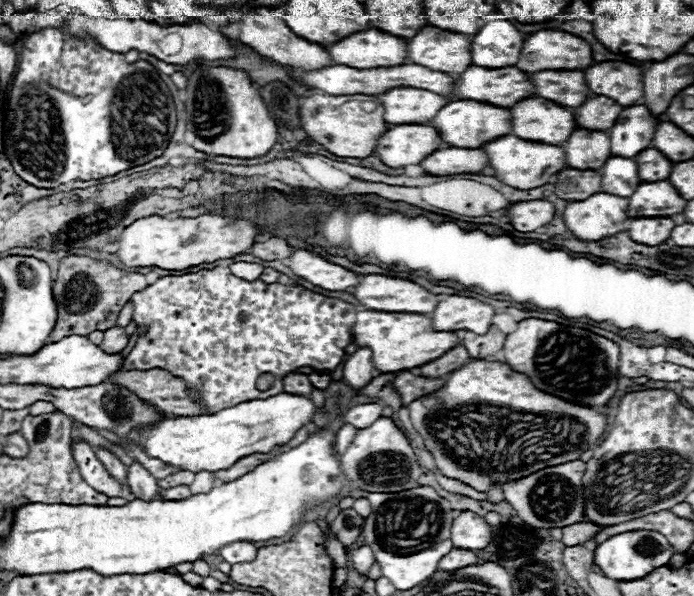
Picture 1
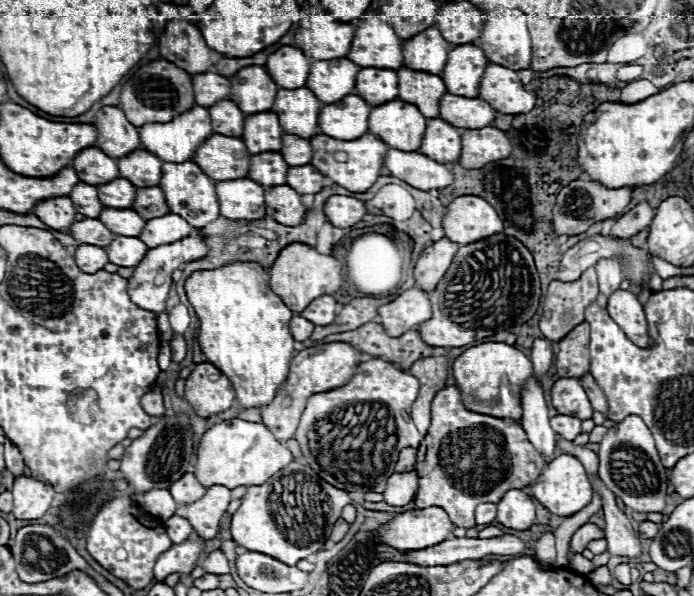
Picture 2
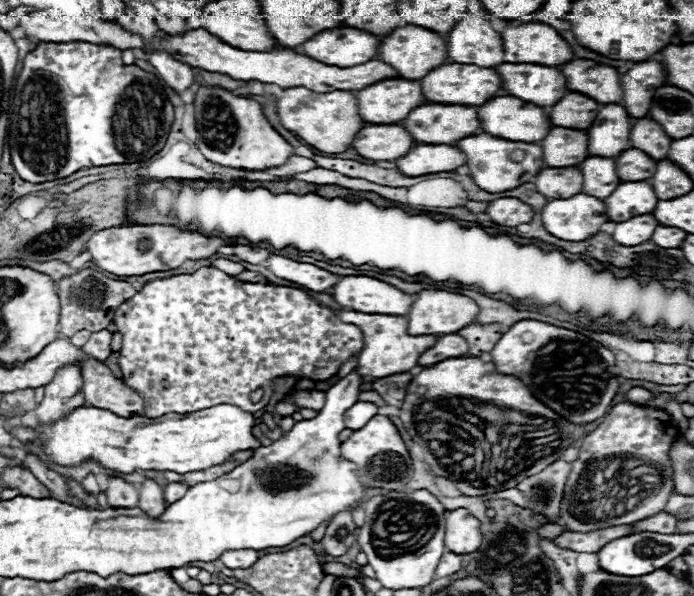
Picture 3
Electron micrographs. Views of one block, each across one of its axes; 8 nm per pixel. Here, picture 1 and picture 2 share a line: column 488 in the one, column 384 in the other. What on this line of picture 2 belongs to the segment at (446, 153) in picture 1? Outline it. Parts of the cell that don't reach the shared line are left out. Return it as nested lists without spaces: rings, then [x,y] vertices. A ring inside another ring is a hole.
[[[390,148],[384,158],[384,166],[392,176],[426,192],[444,190],[454,180],[454,174],[446,168],[446,164],[440,164],[420,152],[402,152]]]

